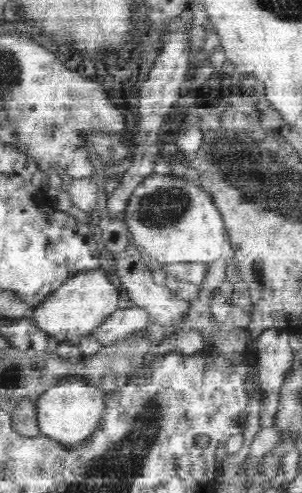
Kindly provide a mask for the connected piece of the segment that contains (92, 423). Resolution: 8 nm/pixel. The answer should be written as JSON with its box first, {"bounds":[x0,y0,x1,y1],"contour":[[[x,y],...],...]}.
{"bounds":[37,375,106,448],"contour":[[[69,375],[59,380],[37,397],[41,435],[54,438],[66,448],[86,441],[100,429],[106,416],[106,394],[106,390],[93,385],[80,375]]]}

